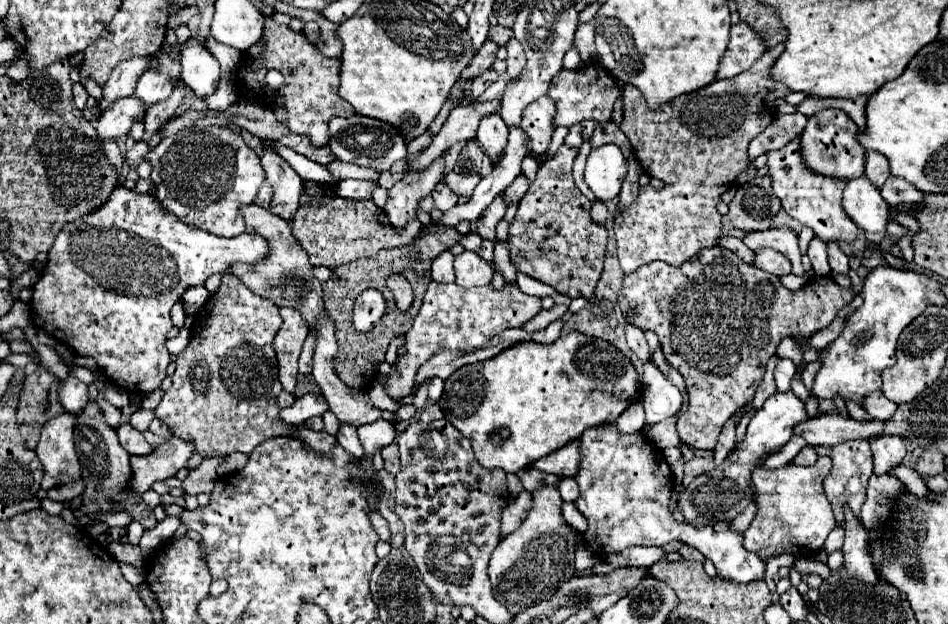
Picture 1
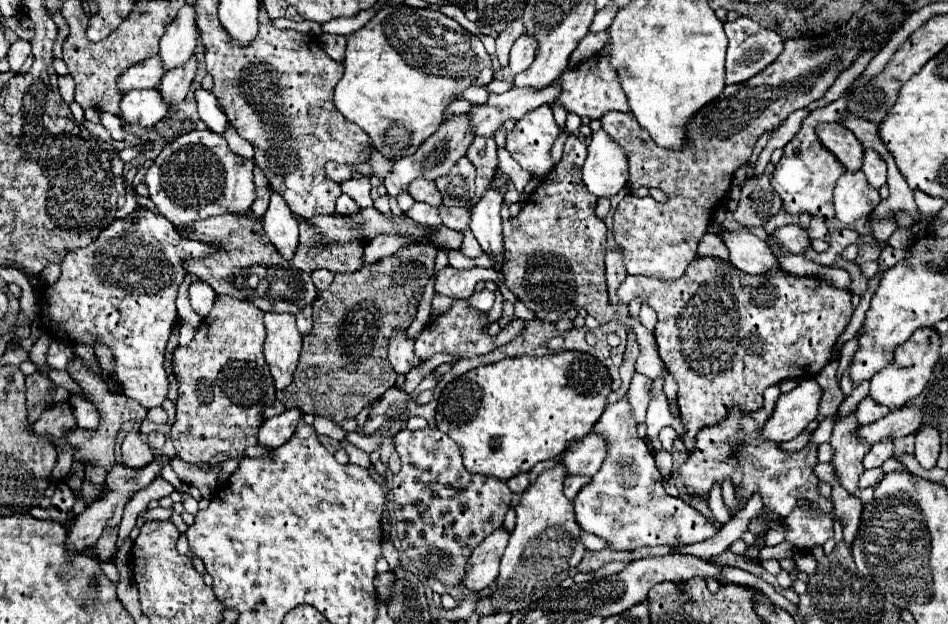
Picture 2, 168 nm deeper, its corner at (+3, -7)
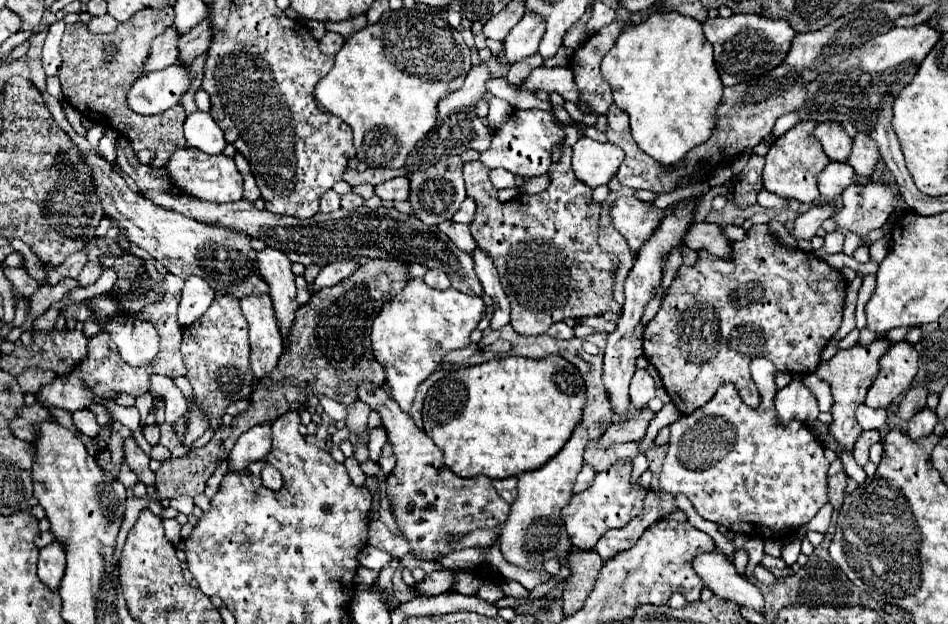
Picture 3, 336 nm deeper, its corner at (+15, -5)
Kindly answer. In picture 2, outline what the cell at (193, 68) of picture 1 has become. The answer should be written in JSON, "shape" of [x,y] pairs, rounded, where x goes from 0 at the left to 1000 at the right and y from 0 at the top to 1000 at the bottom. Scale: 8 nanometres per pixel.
{"shape":[[[213,138],[205,147],[207,154],[207,167],[209,167],[209,183],[213,189],[213,196],[219,202],[219,208],[228,212],[228,215],[236,215],[238,202],[241,202],[241,189],[232,170],[232,163],[228,160],[228,154],[222,144],[215,144]]]}

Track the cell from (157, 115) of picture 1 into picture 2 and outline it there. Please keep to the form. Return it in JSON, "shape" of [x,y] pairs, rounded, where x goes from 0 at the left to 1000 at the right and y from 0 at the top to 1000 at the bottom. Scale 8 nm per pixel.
{"shape":[[[200,93],[198,103],[181,112],[181,119],[175,119],[169,131],[169,147],[173,163],[181,173],[188,170],[190,163],[194,163],[198,144],[200,144],[200,131],[207,122],[207,96]]]}

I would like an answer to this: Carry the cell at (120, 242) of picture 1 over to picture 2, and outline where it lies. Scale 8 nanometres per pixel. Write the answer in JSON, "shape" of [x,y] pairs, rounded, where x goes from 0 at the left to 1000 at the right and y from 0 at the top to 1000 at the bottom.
{"shape":[[[146,330],[141,340],[137,340],[133,349],[122,349],[114,365],[110,365],[105,372],[105,378],[91,397],[80,397],[80,401],[74,401],[68,417],[63,420],[63,446],[49,458],[46,471],[44,471],[44,526],[49,535],[53,535],[55,542],[70,542],[74,545],[76,551],[93,551],[93,554],[99,554],[101,548],[108,548],[112,551],[116,561],[118,561],[118,571],[120,571],[120,603],[122,609],[127,612],[129,619],[129,628],[135,635],[135,638],[141,638],[148,651],[152,654],[162,654],[162,651],[169,651],[177,631],[177,606],[175,606],[175,593],[173,593],[173,558],[175,558],[175,545],[181,532],[181,526],[186,522],[186,471],[188,471],[188,462],[190,455],[194,452],[194,446],[198,442],[198,433],[194,429],[194,417],[200,417],[200,413],[213,413],[213,410],[224,410],[224,407],[232,407],[232,404],[238,404],[230,394],[222,394],[222,391],[215,391],[215,388],[205,388],[200,381],[194,381],[177,349],[173,349],[171,343],[167,340],[160,340],[152,330]]]}

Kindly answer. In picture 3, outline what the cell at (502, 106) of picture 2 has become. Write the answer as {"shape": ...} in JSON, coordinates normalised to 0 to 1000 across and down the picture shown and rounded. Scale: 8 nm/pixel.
{"shape":[[[591,106],[591,109],[565,109],[557,128],[549,138],[557,147],[565,147],[568,141],[576,144],[576,147],[589,147],[595,160],[599,163],[610,163],[612,160],[612,144],[605,131],[605,122],[603,122],[603,112],[597,109],[597,106]]]}

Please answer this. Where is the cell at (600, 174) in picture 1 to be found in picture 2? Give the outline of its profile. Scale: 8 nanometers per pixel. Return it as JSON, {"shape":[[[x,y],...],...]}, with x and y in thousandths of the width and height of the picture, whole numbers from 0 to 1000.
{"shape":[[[637,208],[624,212],[620,250],[614,266],[614,288],[629,317],[650,314],[662,292],[662,256]]]}

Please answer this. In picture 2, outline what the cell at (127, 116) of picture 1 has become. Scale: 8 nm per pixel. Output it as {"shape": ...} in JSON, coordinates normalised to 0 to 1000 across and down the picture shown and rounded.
{"shape":[[[139,144],[129,157],[124,189],[129,199],[148,199],[158,205],[169,196],[175,179],[177,170],[167,144]]]}

